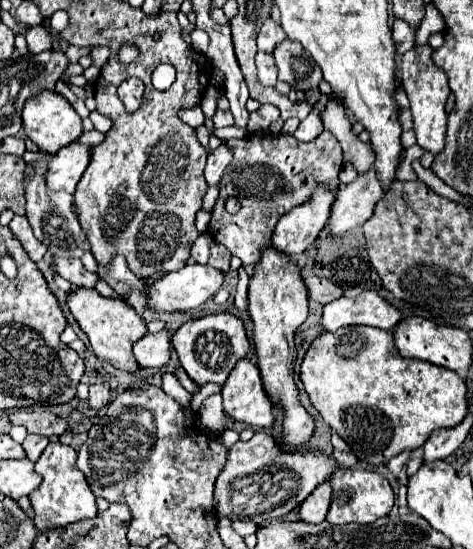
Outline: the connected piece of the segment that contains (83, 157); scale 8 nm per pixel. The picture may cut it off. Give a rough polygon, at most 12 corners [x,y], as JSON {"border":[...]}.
{"border":[[72,142],[58,154],[26,151],[26,162],[48,160],[48,188],[74,188],[90,162],[90,146]]}

